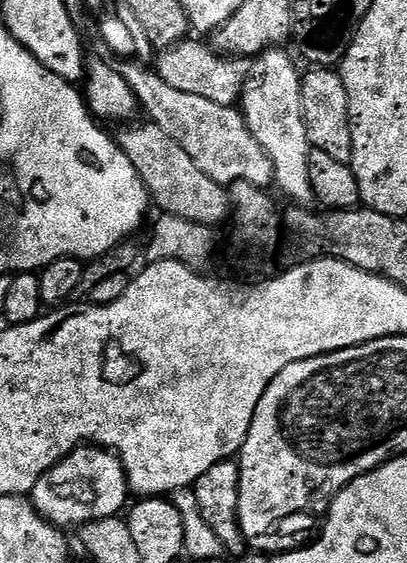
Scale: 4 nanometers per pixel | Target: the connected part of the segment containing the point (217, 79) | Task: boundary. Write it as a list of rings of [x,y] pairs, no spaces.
[[[185,39],[177,41],[174,47],[163,50],[154,62],[156,74],[174,91],[186,91],[190,95],[202,95],[210,103],[235,106],[241,100],[244,85],[248,81],[250,65],[247,60],[225,57],[216,52],[211,44]]]

